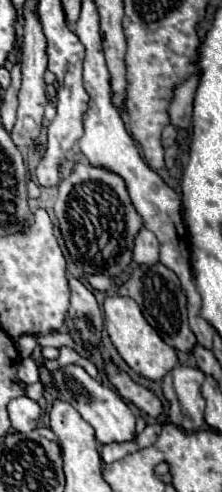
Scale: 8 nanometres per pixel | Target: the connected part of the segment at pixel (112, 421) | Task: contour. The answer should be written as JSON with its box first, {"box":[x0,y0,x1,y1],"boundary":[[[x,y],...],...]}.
{"box":[53,365,135,443],"boundary":[[[65,365],[53,371],[53,381],[59,389],[61,399],[65,399],[67,403],[71,403],[79,415],[91,423],[91,427],[95,429],[95,437],[99,443],[111,443],[111,441],[129,441],[135,435],[135,417],[131,413],[131,409],[127,407],[127,403],[109,387],[101,385],[97,379],[89,377],[89,373],[79,367],[79,365]]]}

